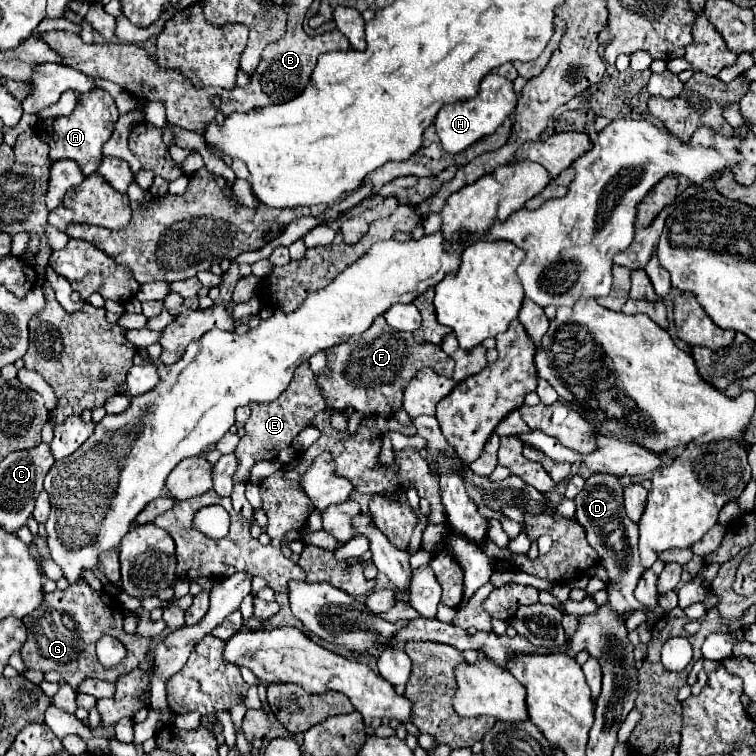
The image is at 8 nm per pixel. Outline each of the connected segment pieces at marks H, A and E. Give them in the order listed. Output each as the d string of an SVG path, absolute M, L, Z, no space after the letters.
M493 72L487 74L479 86L479 94L473 100L445 104L439 110L435 118L435 128L441 138L441 146L451 154L463 152L473 142L481 140L483 136L493 134L503 124L503 120L513 112L515 104L517 104L517 94L513 92L513 84L499 74L493 74Z
M93 88L91 92L81 94L81 100L79 100L77 108L69 116L51 118L43 126L39 124L37 132L49 144L49 148L51 148L49 158L53 162L55 160L67 160L67 158L75 160L81 166L83 174L89 176L97 170L97 164L101 164L101 160L103 160L101 148L111 138L117 118L119 118L117 106L115 106L113 98L109 96L109 92L105 92L101 88Z
M301 364L301 368L297 368L295 376L293 376L293 384L289 384L289 388L273 402L269 404L257 404L251 402L251 418L247 420L245 434L241 436L235 454L239 456L239 468L233 476L233 480L245 480L249 476L249 470L259 462L259 460L273 460L279 450L291 446L291 440L305 428L311 424L311 418L317 412L323 412L325 406L325 398L321 396L321 390L315 384L315 374L309 370L309 364Z

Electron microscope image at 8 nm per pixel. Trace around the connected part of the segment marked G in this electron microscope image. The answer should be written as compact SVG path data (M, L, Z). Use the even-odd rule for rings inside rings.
M83 578L77 584L71 584L65 592L55 590L51 594L45 594L41 608L23 618L23 624L27 628L27 642L21 648L25 666L41 672L55 670L73 690L77 690L85 678L117 682L119 676L125 676L143 660L147 660L151 646L149 638L139 638L135 634L129 636L123 632L121 612L123 608L115 596L109 596L105 590L93 590ZM101 636L113 636L127 648L127 656L115 668L105 668L97 660L95 644Z

